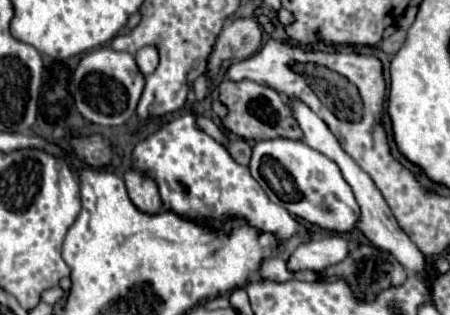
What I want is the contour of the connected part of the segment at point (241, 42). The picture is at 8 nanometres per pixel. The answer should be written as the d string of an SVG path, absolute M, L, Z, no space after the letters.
M229 19L209 55L209 71L221 71L223 61L243 61L261 45L261 27L255 19Z

